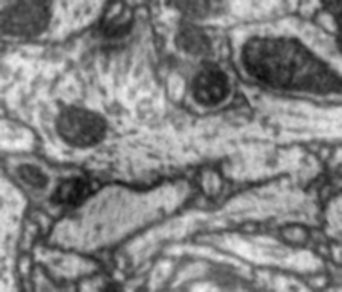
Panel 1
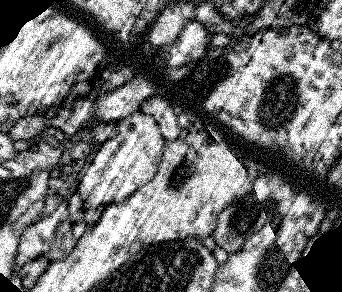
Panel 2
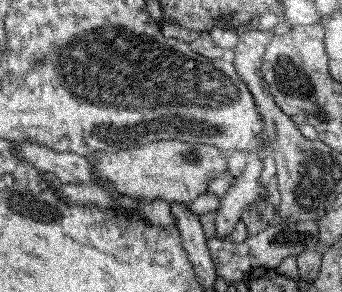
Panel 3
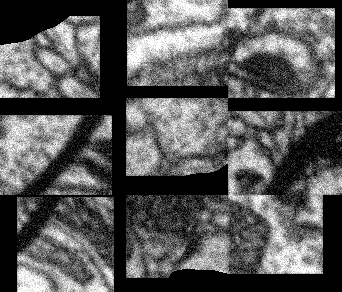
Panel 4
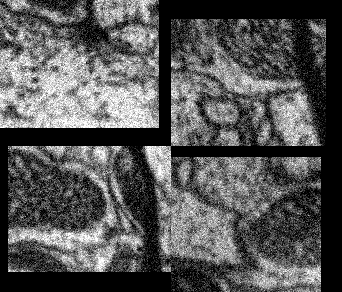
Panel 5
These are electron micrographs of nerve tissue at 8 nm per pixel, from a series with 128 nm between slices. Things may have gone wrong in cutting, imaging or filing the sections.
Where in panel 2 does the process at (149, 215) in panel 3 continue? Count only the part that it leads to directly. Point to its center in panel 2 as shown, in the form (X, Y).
(260, 122)

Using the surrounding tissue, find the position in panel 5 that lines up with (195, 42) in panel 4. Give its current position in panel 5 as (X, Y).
(14, 237)

